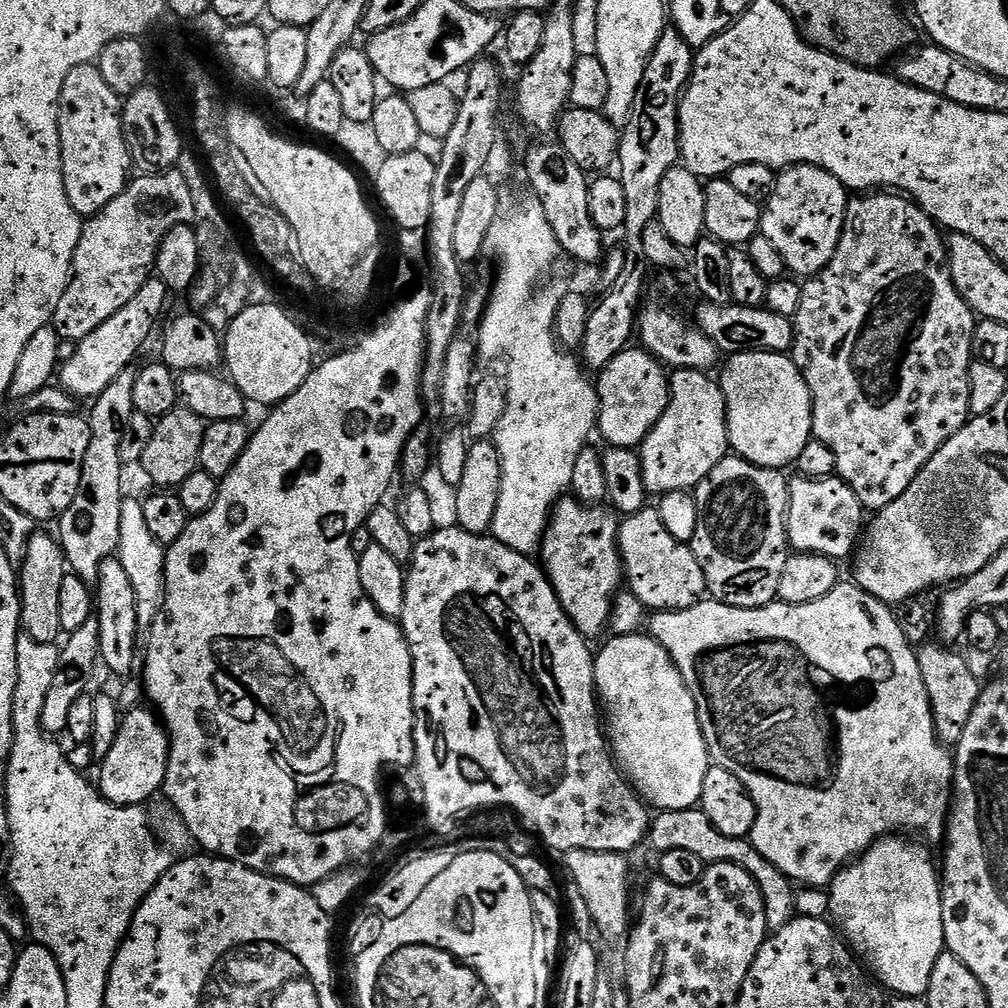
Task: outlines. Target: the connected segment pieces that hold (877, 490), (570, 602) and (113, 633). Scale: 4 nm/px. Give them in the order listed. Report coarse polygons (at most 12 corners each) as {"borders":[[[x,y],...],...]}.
{"borders":[[[848,201],[790,353],[865,510],[970,419],[946,236]],[[579,498],[552,510],[538,560],[585,638],[626,580],[621,521]],[[118,558],[94,585],[100,659],[119,678],[138,664],[134,582]]]}

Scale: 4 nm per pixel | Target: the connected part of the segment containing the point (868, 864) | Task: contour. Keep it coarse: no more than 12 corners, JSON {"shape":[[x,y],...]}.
{"shape":[[876,841],[831,919],[889,993],[924,998],[946,951],[937,861]]}

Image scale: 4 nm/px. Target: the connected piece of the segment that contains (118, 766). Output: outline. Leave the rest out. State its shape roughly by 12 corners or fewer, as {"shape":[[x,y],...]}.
{"shape":[[151,707],[125,711],[99,765],[117,808],[163,789],[167,731]]}

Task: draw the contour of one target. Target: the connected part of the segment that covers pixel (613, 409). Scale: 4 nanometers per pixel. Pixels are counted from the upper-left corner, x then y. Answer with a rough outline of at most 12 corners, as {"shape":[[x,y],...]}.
{"shape":[[629,346],[598,373],[605,445],[639,449],[669,369]]}

